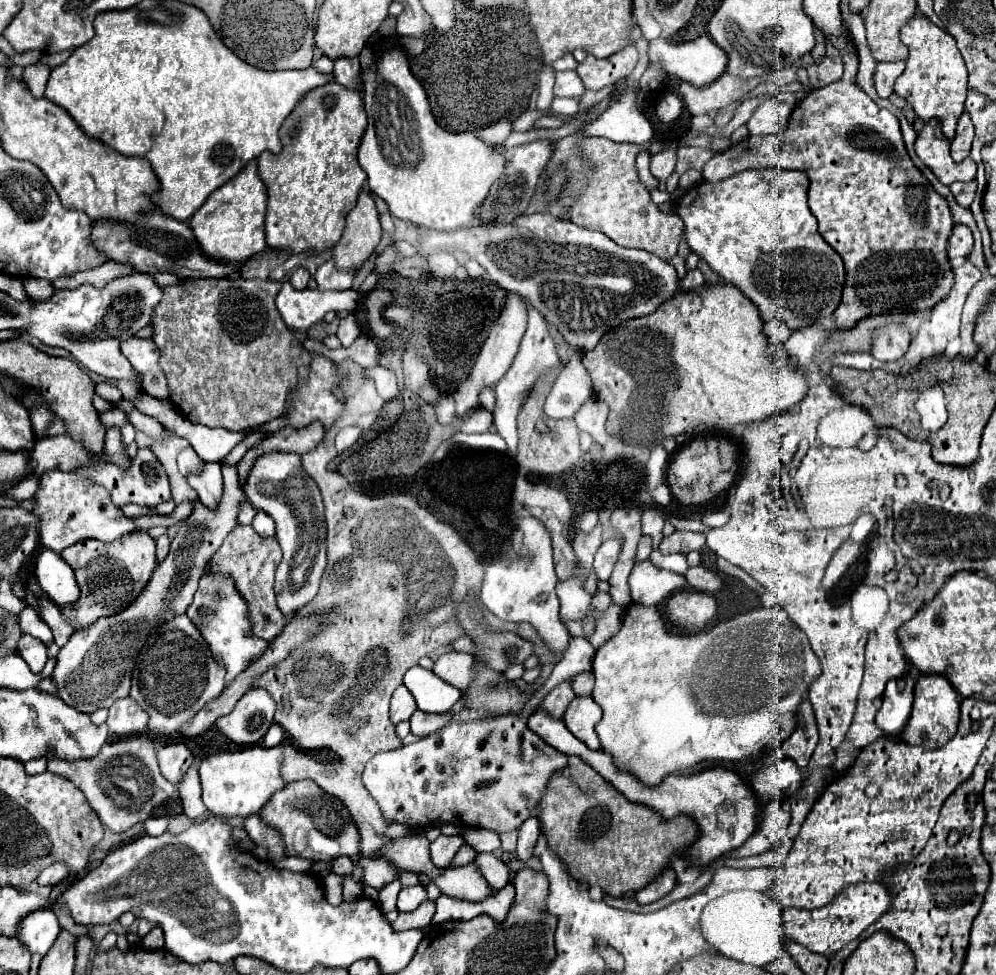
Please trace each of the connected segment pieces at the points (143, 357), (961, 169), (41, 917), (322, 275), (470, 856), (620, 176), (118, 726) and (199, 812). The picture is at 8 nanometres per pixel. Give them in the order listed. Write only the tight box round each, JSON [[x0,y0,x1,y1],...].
[[121,336,169,398],[915,120,977,186],[15,910,61,956],[315,260,355,292],[450,844,477,866],[565,138,683,262],[107,698,147,736],[179,768,205,820]]

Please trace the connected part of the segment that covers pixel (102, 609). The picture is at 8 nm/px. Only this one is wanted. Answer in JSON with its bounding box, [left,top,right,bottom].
[61,530,157,628]

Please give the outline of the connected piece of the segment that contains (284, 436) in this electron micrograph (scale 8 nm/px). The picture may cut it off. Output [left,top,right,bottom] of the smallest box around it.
[237,422,323,486]

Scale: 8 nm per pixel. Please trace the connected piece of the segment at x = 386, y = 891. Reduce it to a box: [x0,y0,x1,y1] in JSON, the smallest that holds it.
[377,880,402,912]

